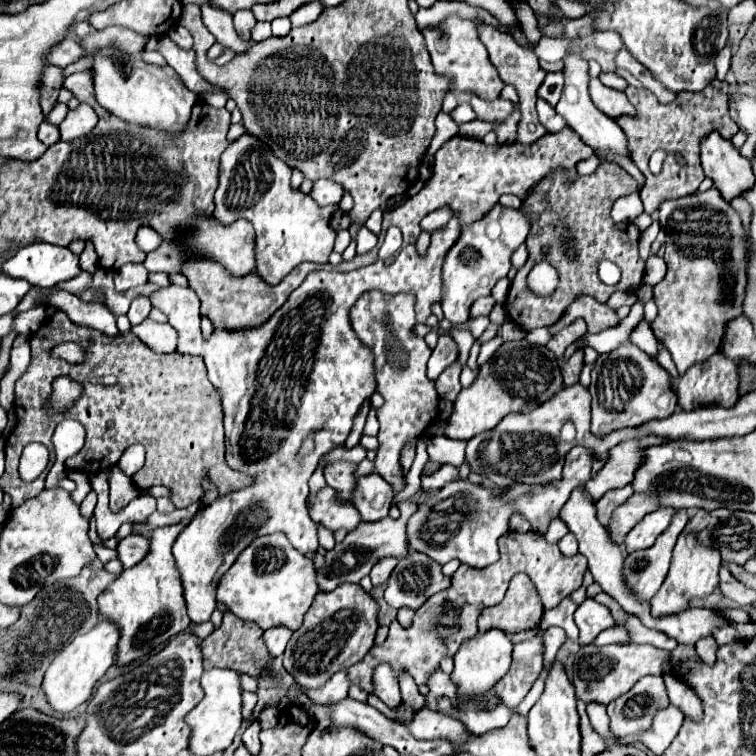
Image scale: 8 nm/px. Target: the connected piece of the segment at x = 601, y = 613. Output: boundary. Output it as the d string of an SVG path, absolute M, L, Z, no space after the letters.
M586 599L582 605L578 605L574 621L580 629L580 639L578 639L580 645L590 645L600 631L614 627L610 611L604 605L596 603L594 599Z

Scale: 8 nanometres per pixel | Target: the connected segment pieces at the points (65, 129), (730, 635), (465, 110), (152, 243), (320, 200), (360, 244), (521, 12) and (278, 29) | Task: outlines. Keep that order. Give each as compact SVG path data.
M80 103L76 109L68 111L66 119L60 123L62 141L72 141L76 137L82 137L82 135L90 133L96 123L98 123L98 117L92 111L92 107Z
M733 626L719 628L712 633L712 636L719 646L739 641L739 639L737 639L737 631Z
M464 103L464 105L460 105L460 107L456 107L456 109L452 111L452 119L460 125L460 123L474 121L474 119L478 119L478 117L476 117L476 113L472 111L472 107L470 107L468 103Z
M144 227L144 229L140 229L138 235L136 235L136 243L138 243L138 247L140 247L144 253L148 253L148 251L154 251L154 247L158 247L158 245L162 243L162 239L160 239L160 235L158 235L154 229Z
M318 179L314 183L314 189L312 189L312 199L320 205L320 207L326 207L326 205L338 205L340 199L342 199L344 191L338 183L330 181L330 179Z
M360 227L360 231L358 231L358 235L356 235L356 251L362 255L362 253L368 253L374 245L376 245L376 241L378 241L378 237L372 233L372 231L368 231L366 227Z
M526 1L518 3L518 7L516 7L516 19L520 21L520 27L522 27L522 33L524 33L526 41L528 41L528 45L536 47L536 43L542 37L542 33L540 33L538 25L536 25L536 15L534 15L534 11L530 9L530 5Z
M278 17L272 21L272 35L274 37L284 37L286 31L290 31L290 19L288 17Z

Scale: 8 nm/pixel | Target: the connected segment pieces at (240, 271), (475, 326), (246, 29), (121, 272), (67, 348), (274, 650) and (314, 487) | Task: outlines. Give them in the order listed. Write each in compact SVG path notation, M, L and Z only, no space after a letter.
M200 215L200 219L196 219L194 231L188 235L188 239L182 241L184 253L198 251L206 257L212 257L212 259L220 261L234 277L246 277L246 275L252 275L256 271L254 245L256 245L256 235L254 235L252 225L246 219L238 219L230 227L224 227L214 217L204 217L204 215Z
M470 317L464 325L458 325L458 329L460 327L470 327L472 329L472 335L478 339L486 331L488 325L490 325L490 319L488 317Z
M236 11L234 13L234 29L240 37L250 39L250 31L256 25L256 19L252 15L252 11Z
M130 263L116 271L114 275L114 287L116 291L126 291L126 287L138 287L148 281L148 271L142 263Z
M62 343L54 349L54 356L70 363L81 363L85 359L84 350L76 343Z
M274 627L274 629L264 631L264 641L266 641L268 651L270 651L272 657L278 657L278 655L284 653L290 635L292 635L292 631L286 629L286 627Z
M322 463L316 471L314 471L314 475L310 477L310 491L320 491L324 485L326 485L326 481L324 481L324 475L322 475L322 471L324 471L324 467L326 467L328 463Z

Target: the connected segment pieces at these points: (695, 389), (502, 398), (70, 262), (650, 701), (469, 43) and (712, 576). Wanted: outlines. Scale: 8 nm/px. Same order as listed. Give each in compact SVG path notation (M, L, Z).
M716 353L708 357L702 363L694 363L678 381L676 381L676 393L678 393L678 407L682 411L692 411L696 407L706 407L706 405L722 405L722 407L732 407L738 401L738 363L724 357L722 353Z
M526 339L502 343L502 347L494 355L494 369L492 359L480 365L476 381L460 391L458 399L454 401L452 415L446 421L444 435L448 439L468 441L478 433L490 431L492 427L496 427L496 423L500 423L500 419L504 419L510 413L532 411L532 407L538 407L540 403L548 401L562 387L564 385L560 367L552 351L548 351L546 347L532 345Z
M32 243L16 251L12 259L4 261L2 273L12 279L26 279L36 287L54 287L60 281L76 277L80 267L78 255L68 247Z
M644 677L640 679L632 691L620 695L612 703L608 703L610 717L610 733L620 739L636 731L644 731L650 727L654 713L660 707L668 705L668 695L662 677Z
M444 19L440 27L426 27L422 29L426 47L430 51L432 65L438 75L452 75L452 91L464 91L464 93L476 93L482 99L496 99L504 87L502 79L498 77L496 67L488 59L486 47L478 39L478 27L474 21L456 19Z
M690 531L680 533L678 543L674 547L674 557L672 557L672 565L670 565L668 577L662 583L662 587L658 589L658 593L650 599L652 615L654 617L662 617L662 615L672 615L672 613L684 611L684 607L688 607L690 599L710 595L718 587L720 565L722 565L722 561L720 561L720 553L716 549L704 547L696 539L696 533L690 533Z

